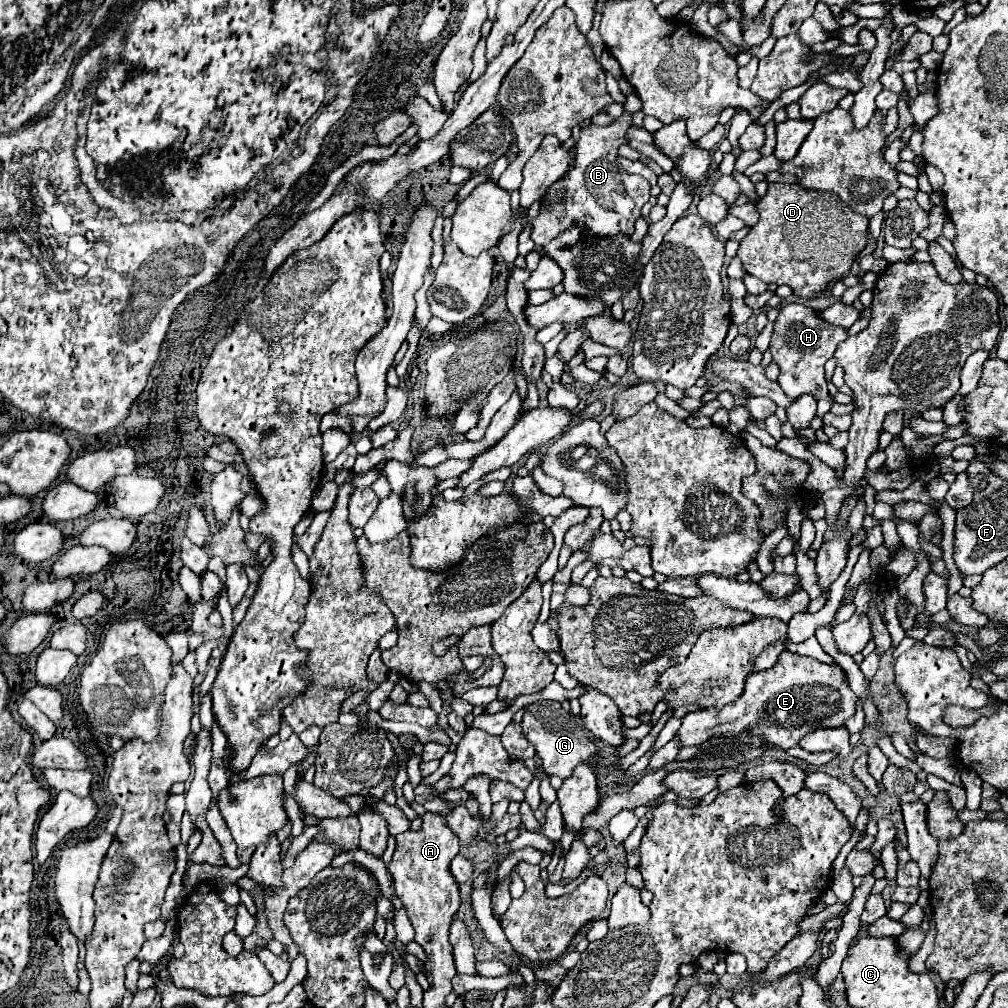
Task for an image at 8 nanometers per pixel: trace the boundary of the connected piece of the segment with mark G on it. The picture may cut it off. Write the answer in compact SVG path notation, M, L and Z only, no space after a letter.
M539 700L531 706L527 706L525 716L523 716L523 730L525 730L525 736L529 738L529 742L535 746L537 754L541 756L545 772L551 776L559 776L565 780L573 774L575 766L579 766L579 764L587 764L593 768L593 772L601 772L603 776L615 772L615 768L613 768L615 764L603 760L601 746L593 744L589 730L585 726L579 728L579 718L573 718L569 712L565 712L559 702Z

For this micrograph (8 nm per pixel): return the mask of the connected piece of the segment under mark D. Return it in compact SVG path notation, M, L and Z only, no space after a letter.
M769 184L767 194L755 204L759 222L743 238L737 256L743 262L747 274L763 280L765 284L785 284L799 298L821 296L831 282L845 278L857 258L857 254L869 242L869 218L853 212L835 192L807 190L797 184Z

